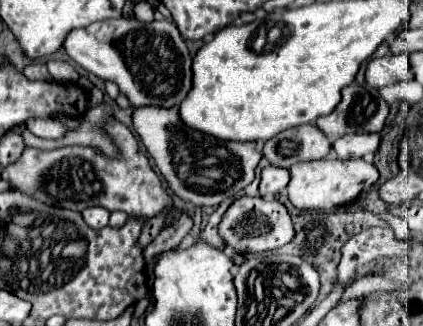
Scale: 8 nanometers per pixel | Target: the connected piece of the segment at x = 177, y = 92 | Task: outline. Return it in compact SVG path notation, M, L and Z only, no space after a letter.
M110 18L106 24L94 22L86 28L72 30L64 42L64 50L84 70L118 84L120 94L130 100L132 108L178 106L192 86L192 56L188 46L174 22L164 18L148 24L136 18Z

